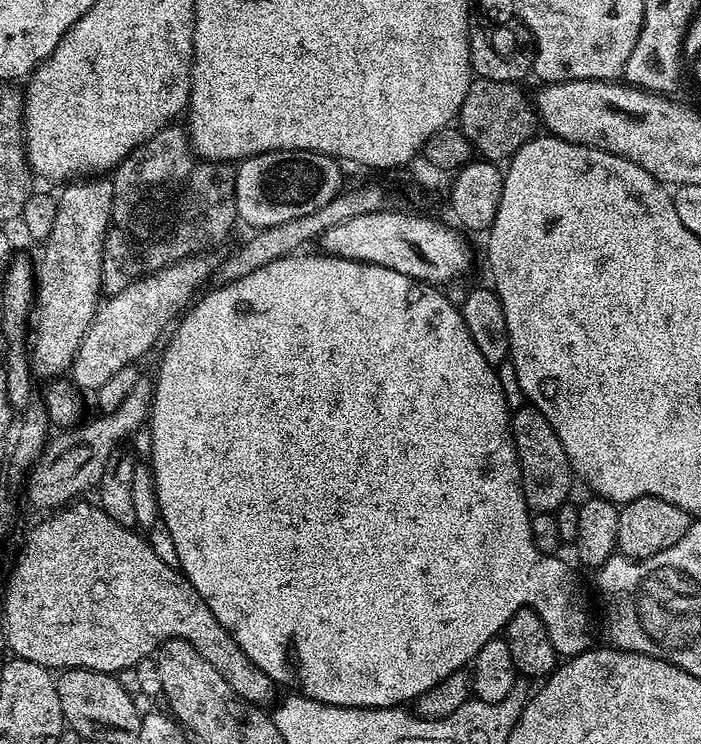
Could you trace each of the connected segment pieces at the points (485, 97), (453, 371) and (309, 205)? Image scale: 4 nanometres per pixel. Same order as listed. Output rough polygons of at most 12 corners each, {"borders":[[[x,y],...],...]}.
{"borders":[[[472,81],[458,127],[485,160],[537,135],[521,85]],[[319,254],[154,376],[175,563],[277,686],[414,702],[530,608],[497,369]],[[317,152],[239,161],[236,215],[252,230],[302,218],[340,195]]]}

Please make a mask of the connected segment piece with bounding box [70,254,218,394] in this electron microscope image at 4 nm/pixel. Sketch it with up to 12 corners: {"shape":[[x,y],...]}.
{"shape":[[197,254],[97,308],[70,369],[92,394],[155,346],[213,275]]}

